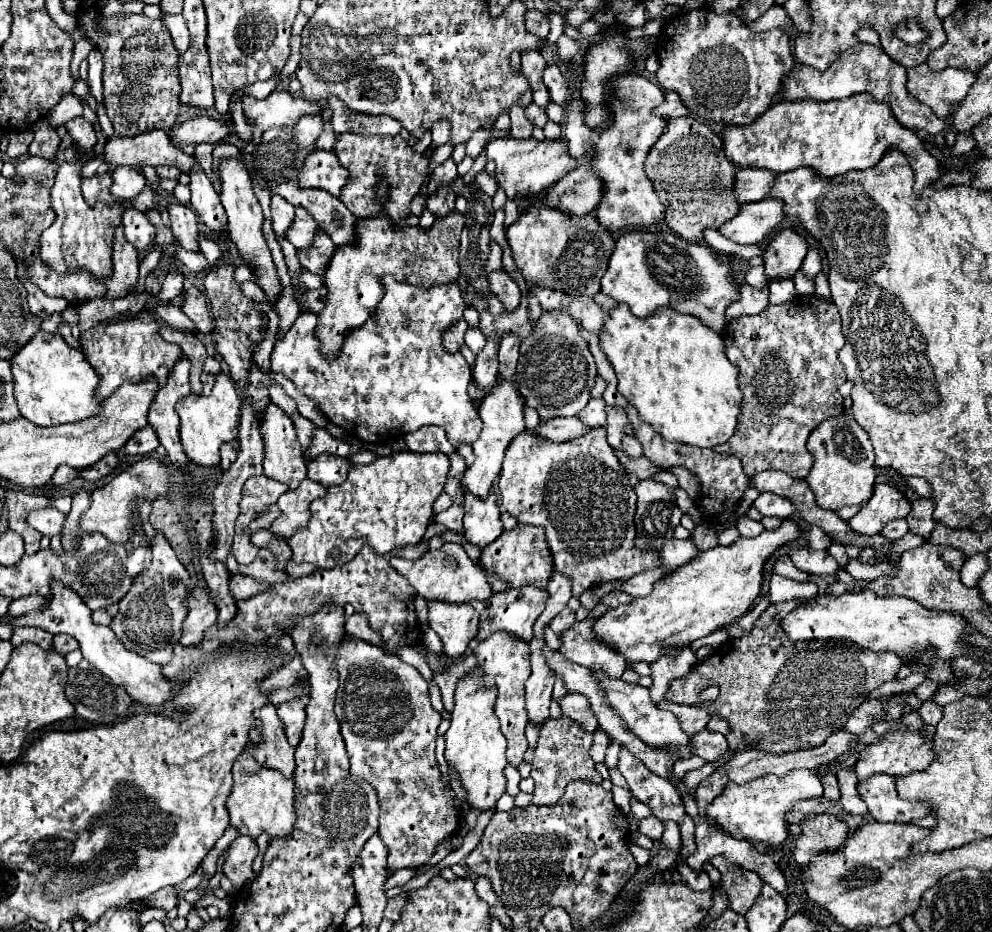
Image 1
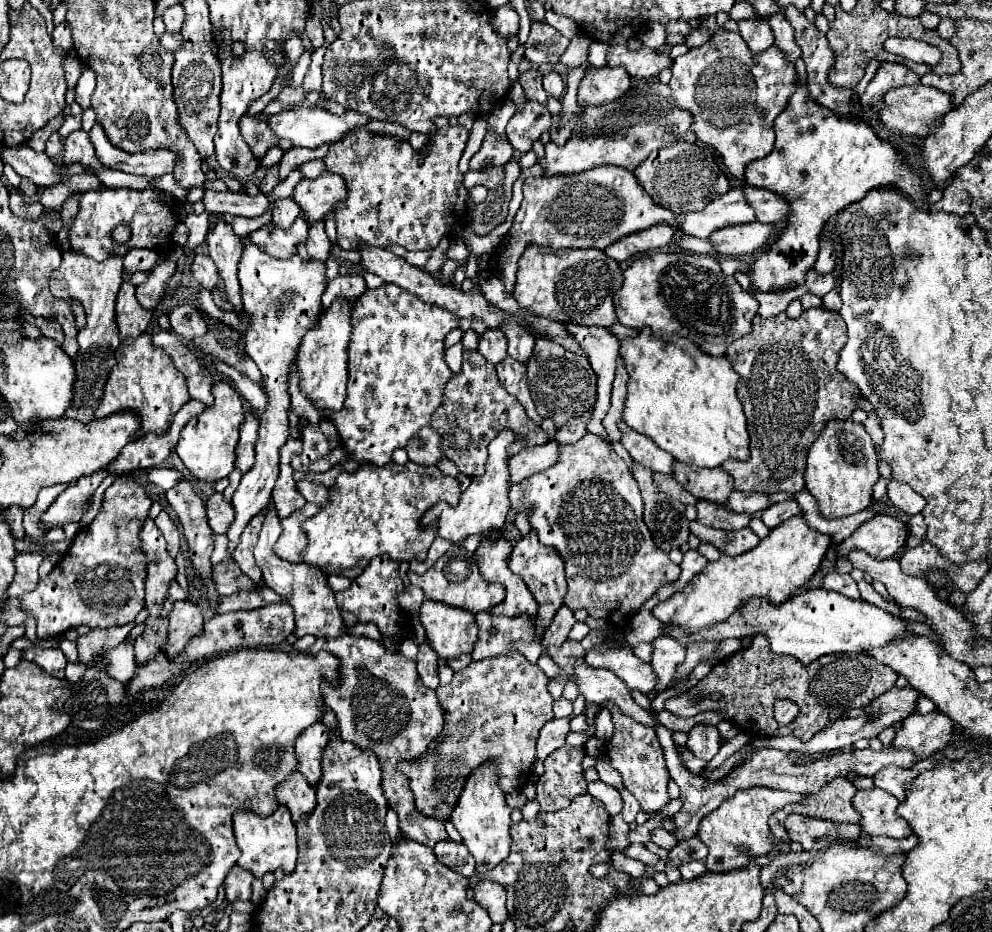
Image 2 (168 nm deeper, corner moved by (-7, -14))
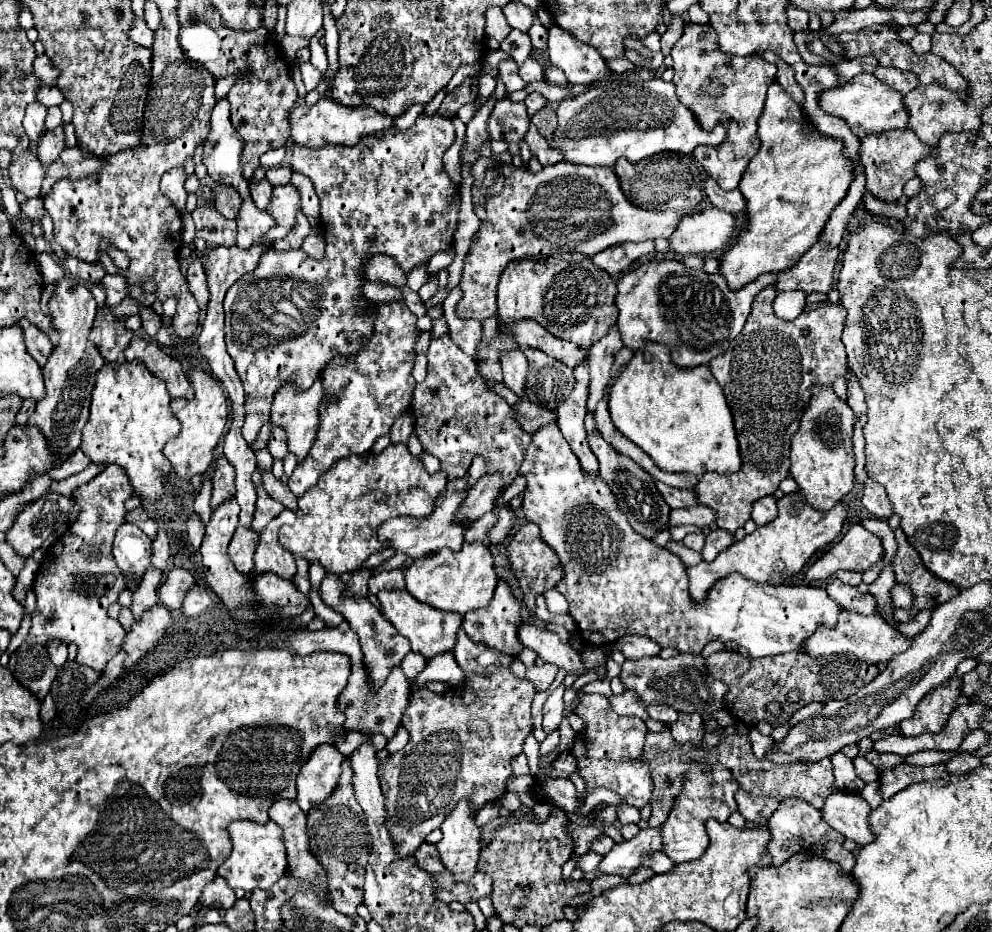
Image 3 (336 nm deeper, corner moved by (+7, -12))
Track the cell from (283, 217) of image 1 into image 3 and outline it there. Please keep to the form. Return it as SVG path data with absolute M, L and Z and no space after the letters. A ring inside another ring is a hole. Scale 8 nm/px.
M262 179L258 183L252 183L250 185L250 195L252 195L252 199L254 199L254 203L260 211L268 211L270 201L272 201L272 185L266 179Z

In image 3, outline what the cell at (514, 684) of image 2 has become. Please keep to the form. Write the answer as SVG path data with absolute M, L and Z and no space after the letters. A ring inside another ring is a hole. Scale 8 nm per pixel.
M496 665L490 675L466 673L460 687L450 687L444 693L434 693L426 687L412 693L408 713L404 713L404 727L410 733L410 741L378 763L378 779L386 797L388 831L398 843L400 855L412 855L426 841L428 833L442 825L460 797L476 801L476 809L480 809L484 803L496 801L506 793L506 781L512 777L510 761L522 753L524 741L532 733L530 707L534 695L532 681L516 677L504 665Z

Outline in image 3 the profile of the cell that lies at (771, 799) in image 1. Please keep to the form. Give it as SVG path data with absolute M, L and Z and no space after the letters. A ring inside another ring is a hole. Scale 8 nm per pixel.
M690 765L686 779L684 779L684 789L680 791L680 795L676 795L674 807L662 827L664 853L674 863L686 863L686 861L700 859L710 845L710 839L706 833L706 821L716 819L720 823L726 823L728 817L734 811L738 811L738 803L736 803L734 795L740 789L740 785L724 773L726 771L720 769L720 765L714 765L714 767Z

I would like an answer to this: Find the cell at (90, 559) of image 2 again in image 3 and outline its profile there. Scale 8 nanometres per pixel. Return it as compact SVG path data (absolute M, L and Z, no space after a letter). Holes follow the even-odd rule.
M116 463L108 465L86 485L74 491L80 513L70 531L64 533L46 553L34 579L36 609L32 613L32 627L26 637L28 643L46 643L48 639L62 639L78 645L76 661L94 671L104 671L106 663L122 651L126 641L124 627L108 617L108 607L118 601L126 581L116 567L112 555L112 539L116 529L124 523L124 501L134 495L128 475ZM100 575L112 575L116 581L96 581Z

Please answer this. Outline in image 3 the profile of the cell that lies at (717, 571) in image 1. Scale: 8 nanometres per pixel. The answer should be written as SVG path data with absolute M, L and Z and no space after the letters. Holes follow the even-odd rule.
M802 493L780 497L778 517L774 521L770 521L768 525L756 527L756 531L752 535L746 535L742 541L734 541L712 563L700 561L698 565L686 569L694 603L702 605L708 599L708 593L714 587L714 583L734 571L738 571L740 575L748 577L754 583L782 585L788 577L796 575L818 549L822 549L824 545L832 543L838 537L844 519L846 519L844 503L838 503L834 509L820 513L804 501Z

